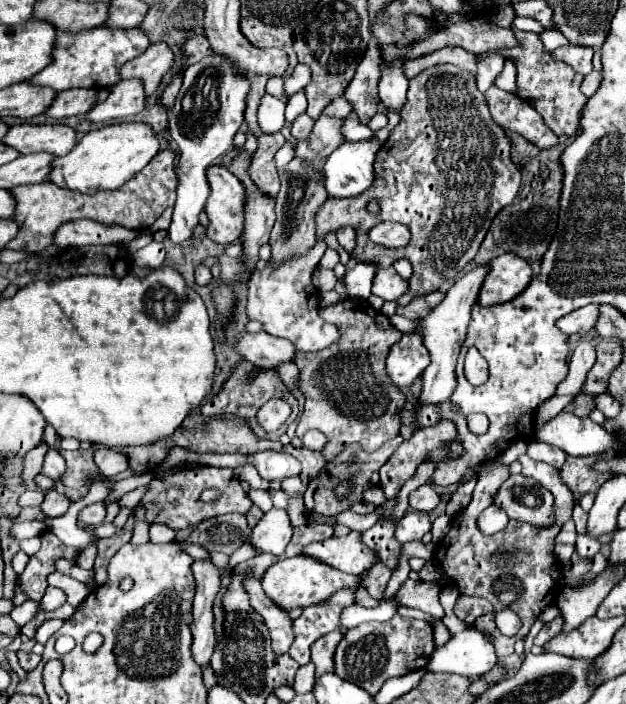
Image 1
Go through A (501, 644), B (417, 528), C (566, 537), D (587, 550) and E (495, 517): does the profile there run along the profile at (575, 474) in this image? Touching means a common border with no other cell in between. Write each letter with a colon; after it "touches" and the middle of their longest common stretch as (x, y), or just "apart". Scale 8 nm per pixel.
A: touches (567, 485)
B: apart
C: apart
D: apart
E: apart

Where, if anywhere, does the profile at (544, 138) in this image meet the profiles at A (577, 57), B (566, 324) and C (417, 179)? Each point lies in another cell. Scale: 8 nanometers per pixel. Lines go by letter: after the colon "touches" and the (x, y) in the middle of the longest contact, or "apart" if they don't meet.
A: apart
B: apart
C: touches (489, 112)

